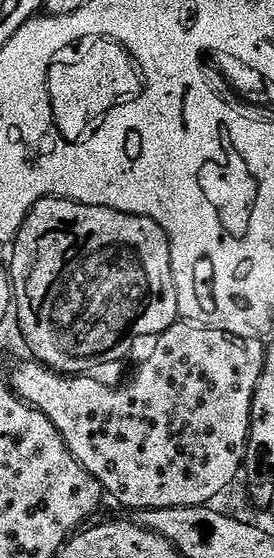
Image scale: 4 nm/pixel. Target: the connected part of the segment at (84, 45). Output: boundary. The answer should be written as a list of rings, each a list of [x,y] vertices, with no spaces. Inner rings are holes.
[[[92,36],[69,41],[69,44],[63,45],[57,54],[51,56],[50,60],[68,62],[52,70],[50,86],[52,86],[52,96],[54,96],[60,128],[70,138],[80,136],[80,132],[86,128],[86,122],[102,114],[126,92],[132,92],[134,88],[138,88],[140,94],[144,92],[140,63],[134,56],[126,54],[122,42],[116,42],[116,40],[112,42],[106,36]]]

